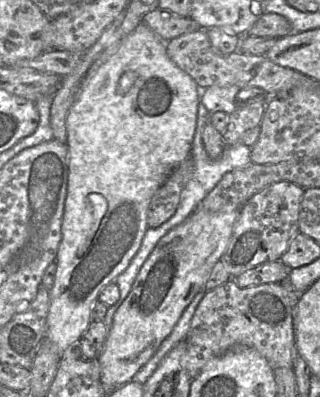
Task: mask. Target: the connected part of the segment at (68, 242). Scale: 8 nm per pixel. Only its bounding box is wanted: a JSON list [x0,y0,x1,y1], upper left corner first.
[45,23,200,353]

